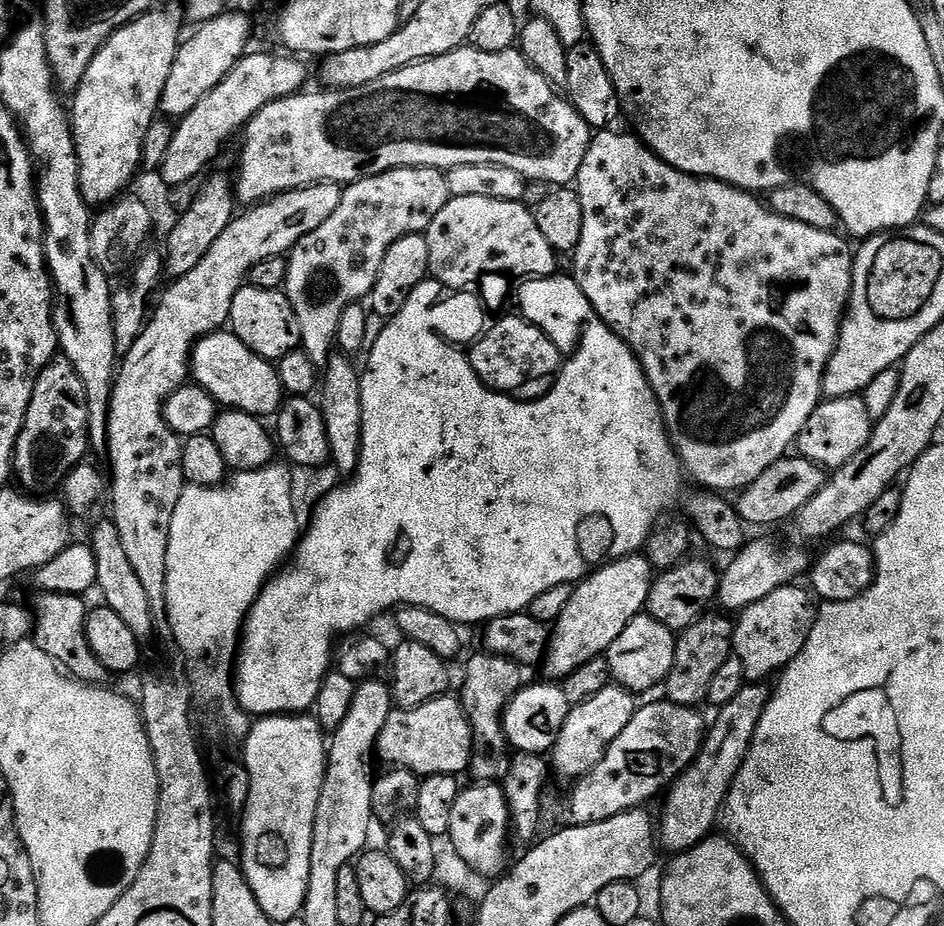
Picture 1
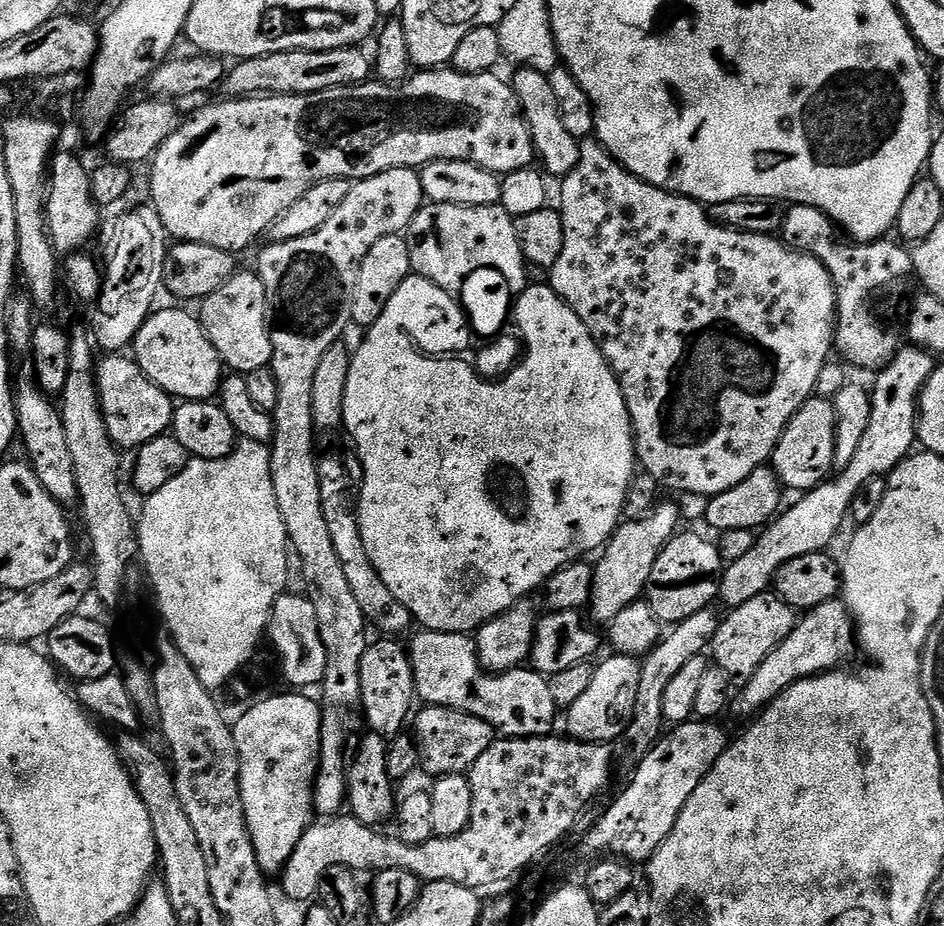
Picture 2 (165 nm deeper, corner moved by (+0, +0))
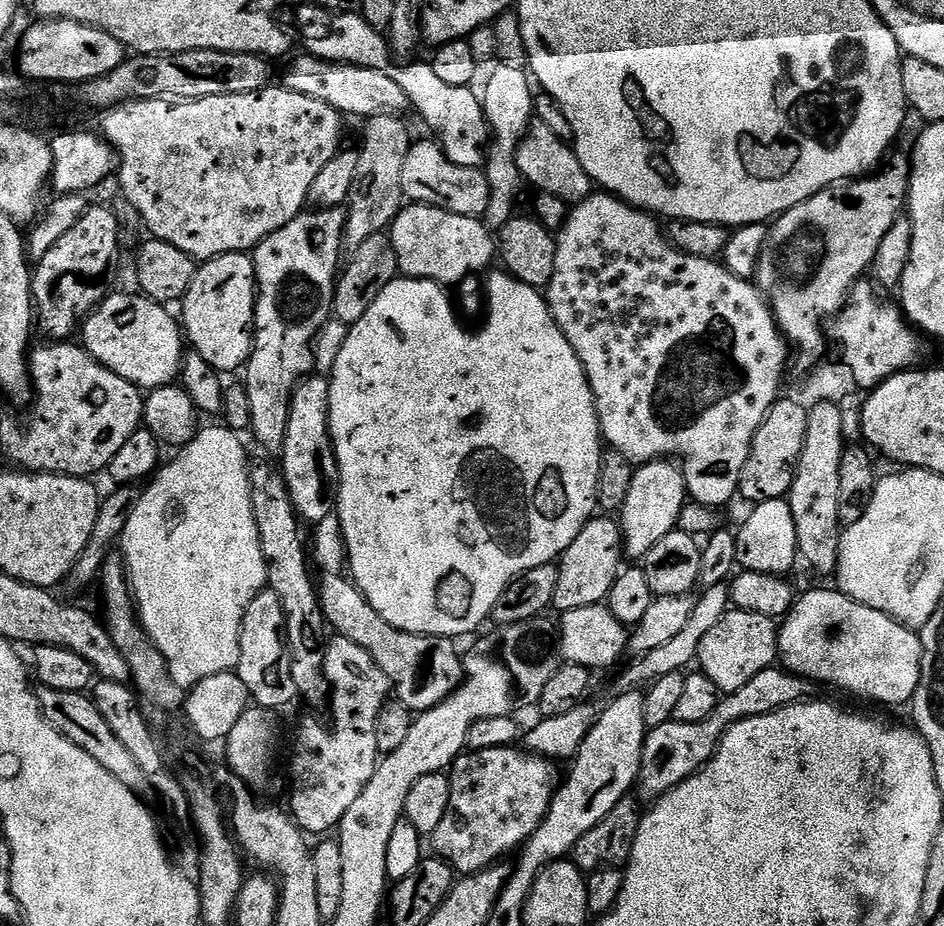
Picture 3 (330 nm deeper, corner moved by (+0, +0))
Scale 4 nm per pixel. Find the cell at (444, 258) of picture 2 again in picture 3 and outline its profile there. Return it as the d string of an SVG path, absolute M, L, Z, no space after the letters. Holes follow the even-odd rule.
M409 203L401 208L390 225L392 245L396 250L400 272L413 280L435 280L441 286L456 286L456 277L462 276L470 268L478 268L488 258L497 258L498 244L493 229L483 219L475 216L454 214L445 208L436 208L433 204Z

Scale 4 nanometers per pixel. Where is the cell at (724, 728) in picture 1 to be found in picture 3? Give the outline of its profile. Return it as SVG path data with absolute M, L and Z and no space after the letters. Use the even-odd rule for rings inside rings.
M816 588L799 597L778 628L778 660L795 676L820 684L833 684L852 696L873 700L876 704L907 705L918 690L922 674L922 642L907 624L902 624L887 612L859 604L839 590Z

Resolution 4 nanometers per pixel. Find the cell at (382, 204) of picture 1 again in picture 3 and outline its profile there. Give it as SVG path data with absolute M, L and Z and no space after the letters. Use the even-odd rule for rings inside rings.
M343 207L305 210L296 216L282 230L274 230L254 249L256 262L256 345L252 348L252 357L242 372L242 383L248 390L252 422L250 432L268 452L283 453L286 442L287 426L290 422L290 406L296 387L306 376L313 375L316 367L314 345L316 337L333 319L336 282L342 271L340 252L344 248L344 224L348 213Z

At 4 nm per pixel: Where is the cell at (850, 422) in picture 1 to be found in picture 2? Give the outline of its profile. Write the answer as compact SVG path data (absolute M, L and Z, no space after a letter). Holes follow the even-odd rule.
M820 394L813 395L811 400L806 401L798 411L794 414L794 418L790 418L790 422L786 426L786 430L782 434L782 438L778 442L778 446L774 450L774 454L772 455L772 459L770 461L770 466L776 471L776 476L780 480L781 485L785 489L793 488L796 491L796 494L803 494L806 492L811 492L813 488L816 487L817 484L821 483L822 476L820 476L820 472L824 472L829 467L830 469L833 467L834 461L836 459L836 409L834 407L833 401L831 399L823 400L820 397Z

